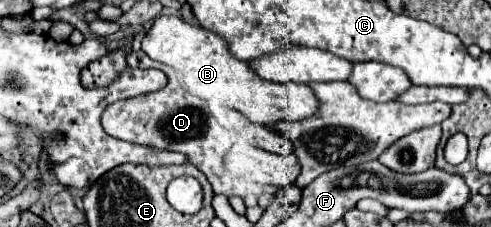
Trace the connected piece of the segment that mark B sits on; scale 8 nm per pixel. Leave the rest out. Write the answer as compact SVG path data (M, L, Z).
M159 16L153 28L143 38L141 48L151 60L159 60L175 68L185 78L185 86L191 94L197 94L205 100L217 100L233 110L239 110L253 124L271 126L281 120L297 122L303 118L311 118L319 110L319 100L315 98L315 92L305 84L281 84L259 78L251 70L249 62L243 62L229 52L221 36L201 26L191 26L177 16Z

